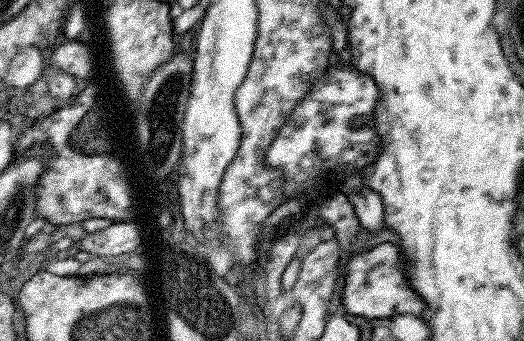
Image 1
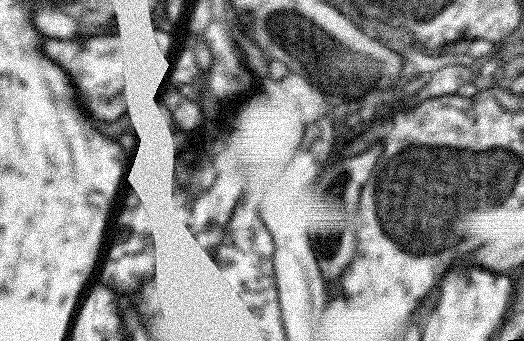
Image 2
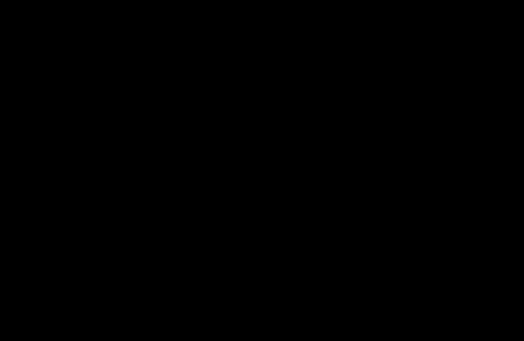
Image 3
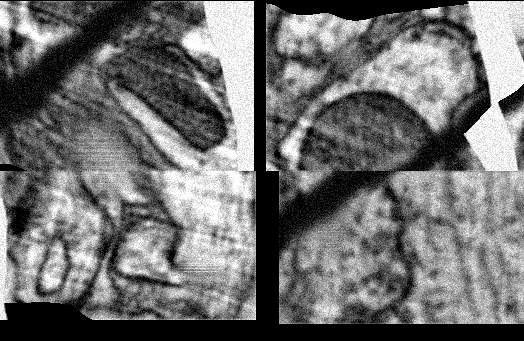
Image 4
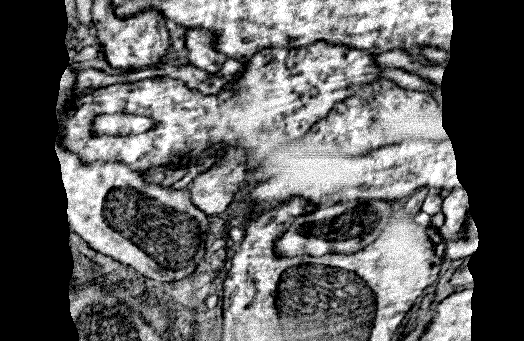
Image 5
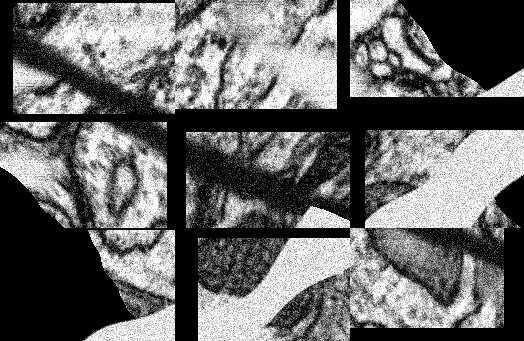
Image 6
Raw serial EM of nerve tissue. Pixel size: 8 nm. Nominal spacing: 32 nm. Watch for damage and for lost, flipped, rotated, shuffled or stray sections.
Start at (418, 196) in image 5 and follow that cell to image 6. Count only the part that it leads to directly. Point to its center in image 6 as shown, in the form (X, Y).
(360, 57)

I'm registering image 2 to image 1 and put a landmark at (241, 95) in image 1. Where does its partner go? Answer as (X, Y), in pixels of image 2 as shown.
(268, 244)

